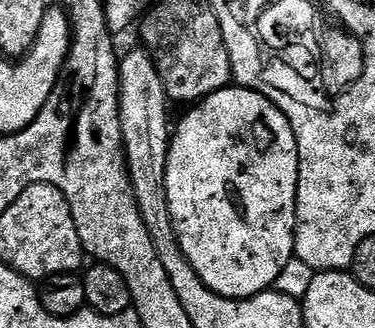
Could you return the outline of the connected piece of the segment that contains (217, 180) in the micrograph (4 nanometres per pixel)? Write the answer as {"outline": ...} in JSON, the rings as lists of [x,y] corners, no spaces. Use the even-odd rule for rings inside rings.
{"outline":[[[228,86],[209,94],[194,106],[188,107],[183,121],[174,125],[171,133],[171,145],[167,155],[165,170],[165,190],[169,200],[169,214],[173,214],[173,226],[185,258],[193,266],[201,282],[214,290],[218,296],[230,300],[247,300],[268,291],[277,282],[278,275],[295,254],[295,215],[297,214],[297,182],[299,181],[299,143],[293,134],[292,117],[275,105],[269,95],[262,96],[262,91],[242,86]]]}

